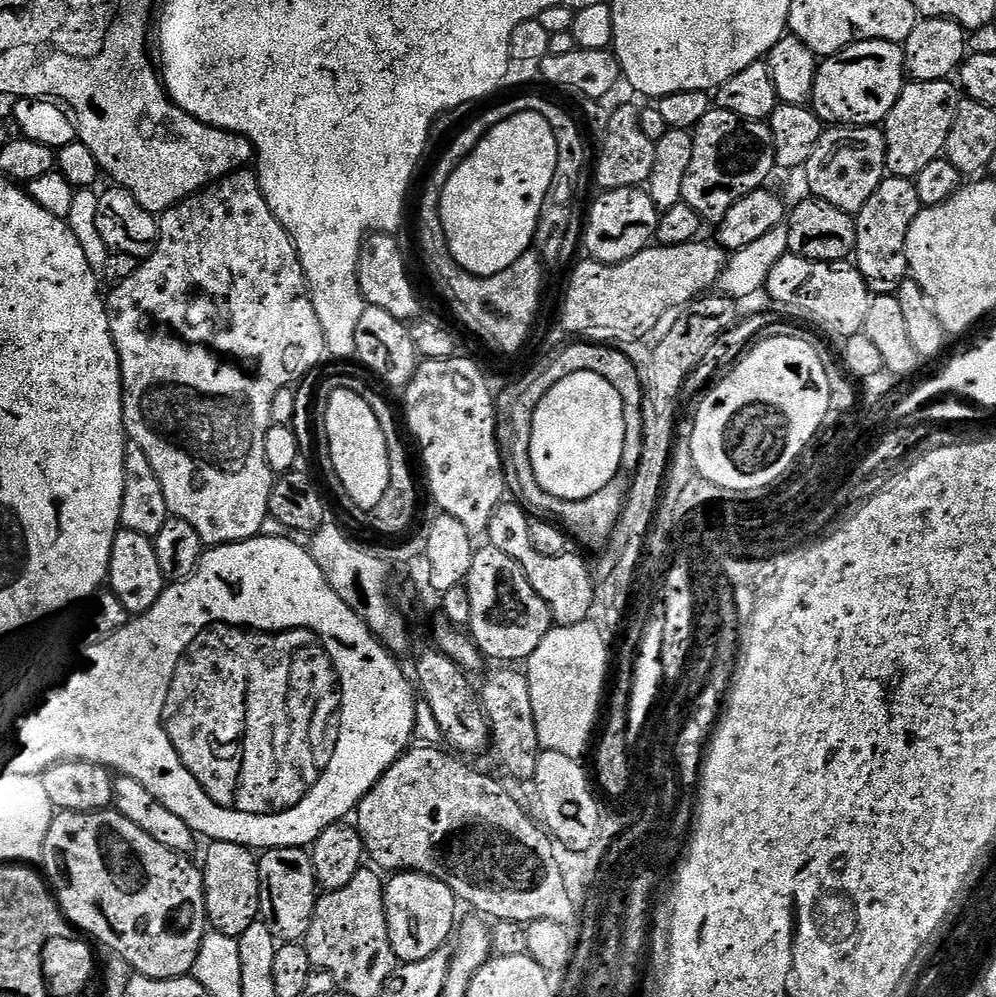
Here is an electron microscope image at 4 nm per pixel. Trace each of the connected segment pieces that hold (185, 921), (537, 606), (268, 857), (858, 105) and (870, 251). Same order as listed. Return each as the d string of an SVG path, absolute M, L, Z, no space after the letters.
M105 810L103 812L62 812L57 811L50 828L46 832L44 849L42 855L43 875L48 881L48 887L52 890L52 895L56 897L57 904L64 914L65 920L73 929L81 928L88 936L93 936L100 944L105 944L109 948L109 953L116 953L129 963L133 973L149 976L155 980L175 980L177 976L186 976L193 971L195 964L196 951L202 939L201 933L196 933L196 912L198 916L198 906L204 902L204 886L201 876L201 869L188 861L187 855L170 850L162 846L162 842L154 842L146 830L134 826L130 818L126 818L115 810Z
M486 544L483 545L484 548L480 549L480 547L473 553L471 566L468 570L468 575L465 579L464 587L468 591L468 632L472 637L472 640L475 642L477 648L481 652L481 655L485 659L492 659L496 661L492 661L498 664L516 664L519 662L527 661L529 657L532 656L534 650L538 648L538 644L541 642L542 638L549 632L549 630L554 626L554 621L552 618L552 609L546 606L546 602L543 602L540 595L534 590L532 586L530 586L530 582L522 573L522 568L518 566L516 562L508 554L502 552L502 550L498 550L497 547Z
M269 848L258 861L259 919L272 931L277 941L303 941L318 899L318 885L312 869L311 855L304 848Z
M859 40L819 61L810 107L821 121L832 126L883 125L904 89L906 73L900 68L903 47L888 40Z
M885 175L884 180L866 198L866 206L855 213L856 246L854 263L866 282L869 293L878 296L891 296L899 293L900 283L909 279L906 262L906 234L910 222L921 210L918 190L915 183L907 176Z

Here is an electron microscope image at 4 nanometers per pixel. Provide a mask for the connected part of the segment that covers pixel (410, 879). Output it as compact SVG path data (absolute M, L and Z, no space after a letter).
M398 872L391 877L392 881L384 884L384 917L388 927L388 941L397 961L409 964L430 954L441 951L444 943L449 943L458 924L456 895L442 882L433 876L421 872Z

